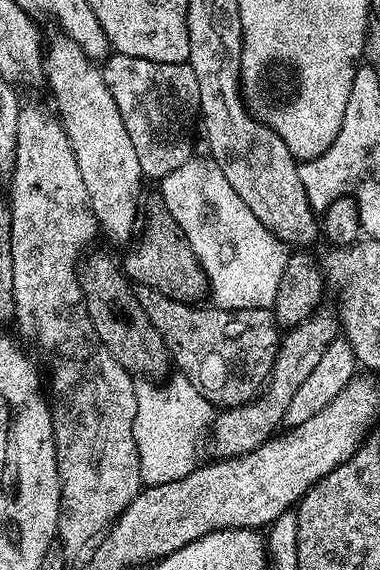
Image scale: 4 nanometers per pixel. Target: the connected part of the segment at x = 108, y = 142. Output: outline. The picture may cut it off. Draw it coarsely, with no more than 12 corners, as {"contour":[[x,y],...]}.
{"contour":[[69,36],[43,72],[99,231],[127,245],[146,184],[103,71]]}

